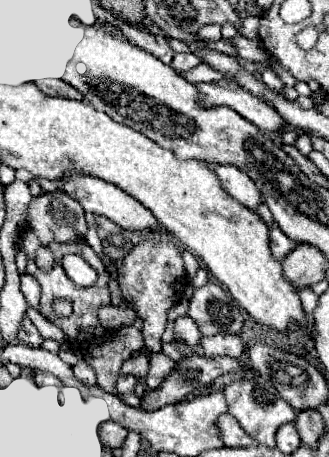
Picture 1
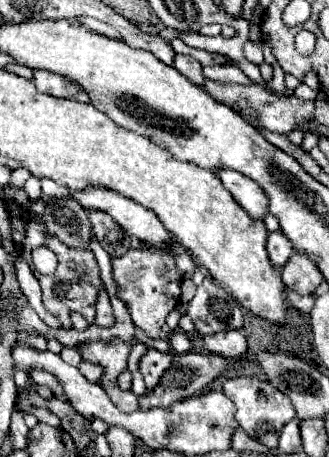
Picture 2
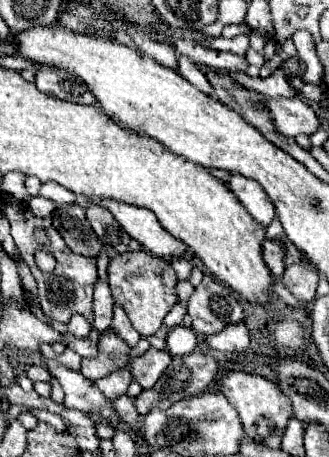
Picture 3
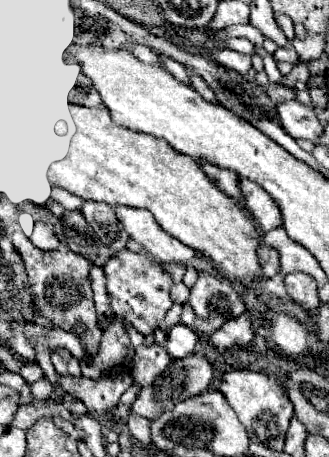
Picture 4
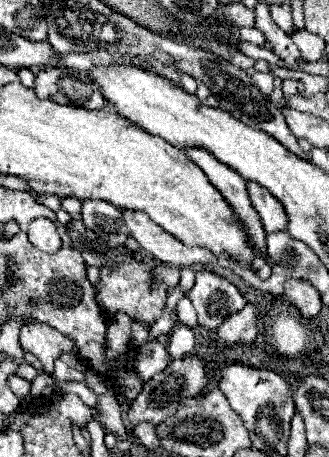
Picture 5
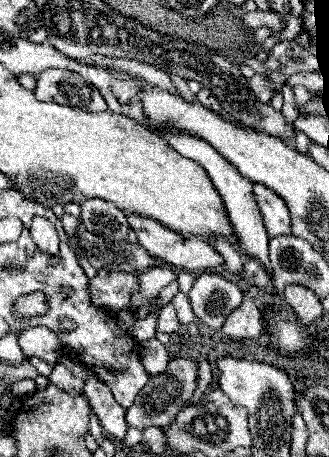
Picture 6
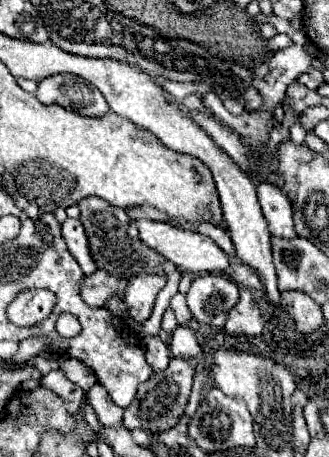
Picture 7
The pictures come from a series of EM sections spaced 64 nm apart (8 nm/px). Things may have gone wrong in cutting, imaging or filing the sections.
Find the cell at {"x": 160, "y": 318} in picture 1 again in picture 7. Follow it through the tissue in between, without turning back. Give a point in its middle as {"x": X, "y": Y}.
{"x": 94, "y": 290}

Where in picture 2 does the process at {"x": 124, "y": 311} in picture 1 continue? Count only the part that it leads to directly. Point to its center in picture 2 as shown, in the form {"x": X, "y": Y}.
{"x": 105, "y": 317}

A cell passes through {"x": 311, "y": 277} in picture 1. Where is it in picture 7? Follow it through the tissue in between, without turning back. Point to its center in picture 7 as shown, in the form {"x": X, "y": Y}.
{"x": 308, "y": 317}

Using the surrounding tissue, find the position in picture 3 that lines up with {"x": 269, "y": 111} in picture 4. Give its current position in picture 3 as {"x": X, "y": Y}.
{"x": 269, "y": 111}

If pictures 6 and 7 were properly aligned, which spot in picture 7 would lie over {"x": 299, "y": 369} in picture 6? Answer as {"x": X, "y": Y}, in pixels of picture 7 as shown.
{"x": 299, "y": 369}

